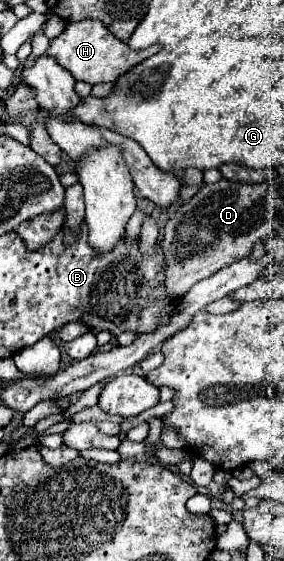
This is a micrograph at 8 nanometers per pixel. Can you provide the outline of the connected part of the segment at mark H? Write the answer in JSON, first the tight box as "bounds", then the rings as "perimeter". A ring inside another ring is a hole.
{"bounds":[48,20,162,84],"perimeter":[[[82,20],[68,24],[68,28],[50,42],[48,54],[54,54],[60,66],[66,68],[74,78],[88,84],[104,84],[118,80],[122,74],[126,74],[128,70],[132,70],[134,66],[138,66],[140,62],[144,62],[146,58],[154,56],[160,50],[162,50],[160,44],[152,44],[146,50],[132,50],[128,44],[114,38],[114,34],[110,34],[110,30],[106,30],[100,22]]]}

